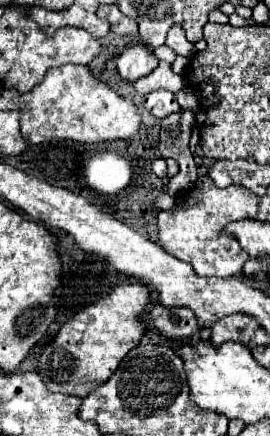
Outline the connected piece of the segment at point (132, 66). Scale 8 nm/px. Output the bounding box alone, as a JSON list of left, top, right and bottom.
[117,43,159,81]

